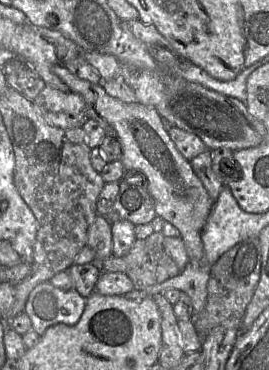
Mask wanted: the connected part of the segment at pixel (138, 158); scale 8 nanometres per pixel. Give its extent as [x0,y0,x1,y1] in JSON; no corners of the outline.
[52,64,215,315]

